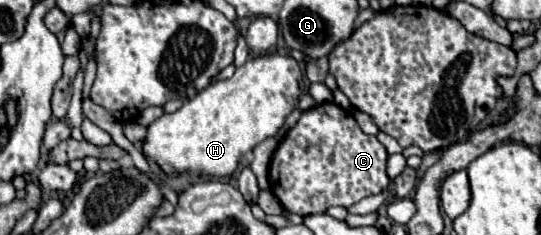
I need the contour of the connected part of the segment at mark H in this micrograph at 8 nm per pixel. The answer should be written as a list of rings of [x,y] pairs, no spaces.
[[[270,54],[250,58],[244,66],[236,68],[230,80],[210,84],[174,114],[164,114],[152,122],[142,142],[142,152],[168,176],[186,172],[216,178],[232,176],[246,152],[278,132],[284,118],[296,108],[300,94],[302,70],[292,56]]]

